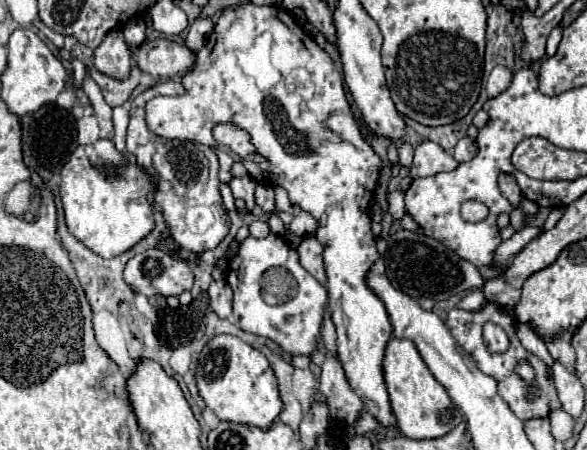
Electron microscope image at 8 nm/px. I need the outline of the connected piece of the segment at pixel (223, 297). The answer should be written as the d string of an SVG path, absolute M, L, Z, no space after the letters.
M226 280L212 281L209 286L209 307L220 319L230 317L233 312L233 291Z

